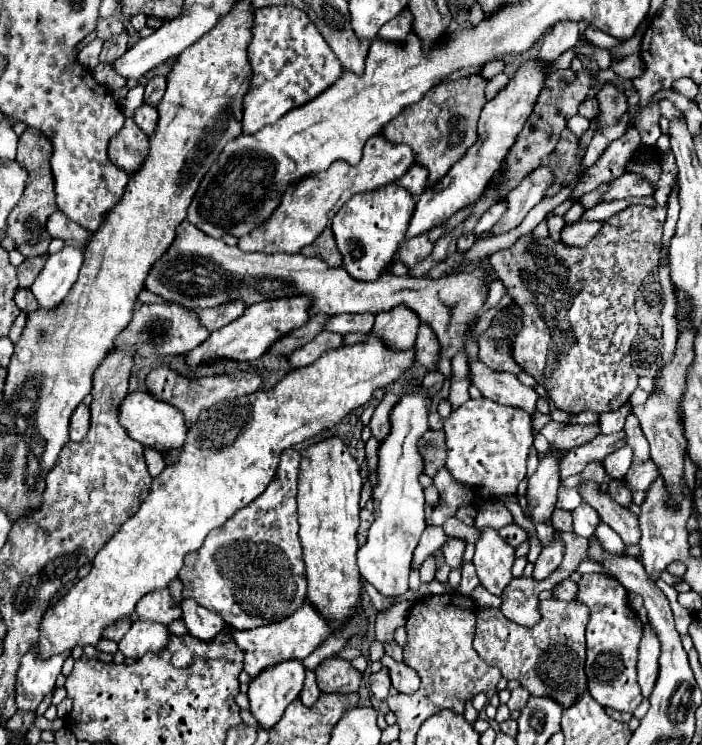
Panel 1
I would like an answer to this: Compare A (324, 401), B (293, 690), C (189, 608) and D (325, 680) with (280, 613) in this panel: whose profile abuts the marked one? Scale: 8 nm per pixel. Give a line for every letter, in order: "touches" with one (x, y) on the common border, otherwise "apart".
A: touches (236, 512)
B: apart
C: touches (209, 609)
D: apart

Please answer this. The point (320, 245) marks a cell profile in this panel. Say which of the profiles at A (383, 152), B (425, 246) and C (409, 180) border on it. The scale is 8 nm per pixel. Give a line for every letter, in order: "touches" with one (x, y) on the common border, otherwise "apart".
A: touches (315, 239)
B: apart
C: apart

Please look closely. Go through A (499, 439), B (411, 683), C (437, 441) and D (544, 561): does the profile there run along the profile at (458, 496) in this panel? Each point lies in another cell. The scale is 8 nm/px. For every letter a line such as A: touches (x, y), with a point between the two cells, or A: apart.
A: touches (460, 482)
B: apart
C: touches (437, 470)
D: apart

